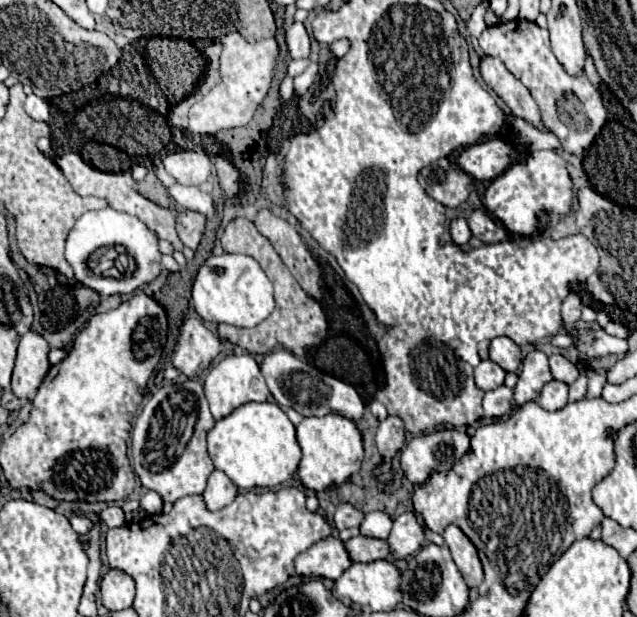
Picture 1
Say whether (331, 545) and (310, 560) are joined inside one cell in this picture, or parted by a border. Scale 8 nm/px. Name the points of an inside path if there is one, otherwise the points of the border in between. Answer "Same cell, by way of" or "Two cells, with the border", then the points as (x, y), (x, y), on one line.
Same cell, by way of (317, 556), (311, 561)

